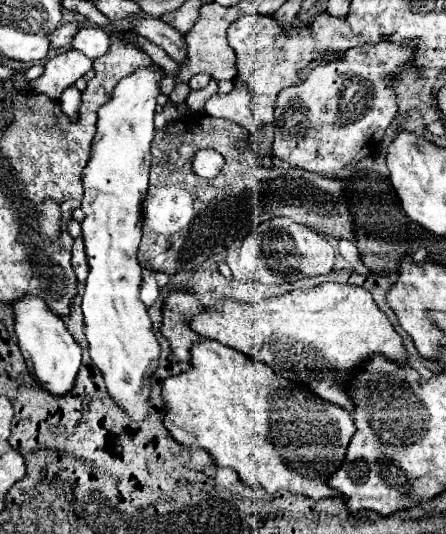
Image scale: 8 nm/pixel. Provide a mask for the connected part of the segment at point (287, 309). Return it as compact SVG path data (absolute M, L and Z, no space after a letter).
M322 282L314 288L290 290L282 296L270 296L258 304L240 302L236 298L218 298L210 308L206 308L196 318L188 320L188 326L204 338L218 340L220 344L240 350L252 356L258 362L268 364L276 374L306 384L318 396L332 400L344 406L350 412L350 400L344 392L344 380L372 354L384 354L394 362L406 362L406 350L402 346L402 338L392 328L386 314L374 304L372 294L354 284L340 284L340 282Z

